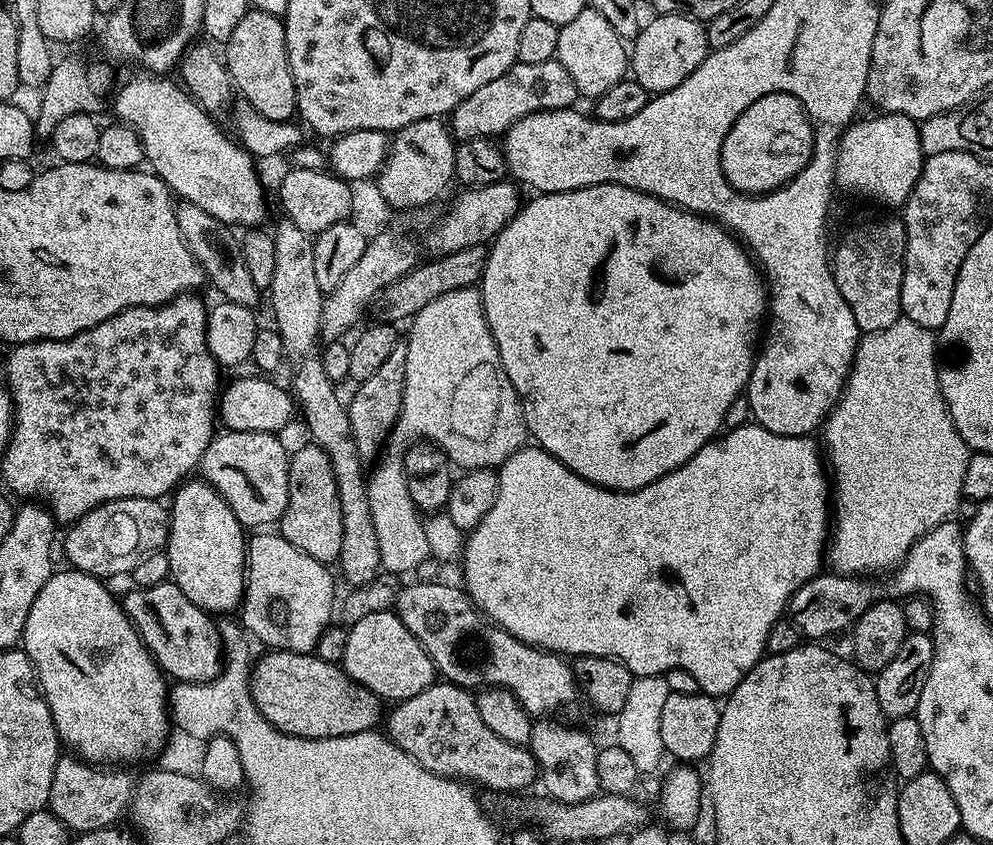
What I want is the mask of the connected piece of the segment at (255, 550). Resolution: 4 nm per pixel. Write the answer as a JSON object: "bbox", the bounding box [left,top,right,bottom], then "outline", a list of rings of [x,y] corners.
{"bbox":[238,534,338,653],"outline":[[[256,534],[256,536],[247,541],[246,547],[248,549],[248,563],[246,565],[246,583],[244,586],[244,598],[238,609],[238,620],[242,625],[245,633],[253,641],[261,640],[265,645],[263,646],[268,650],[279,650],[282,652],[306,652],[311,653],[316,647],[318,638],[322,638],[322,634],[333,623],[332,620],[332,607],[337,607],[338,596],[336,600],[336,584],[332,581],[329,565],[318,562],[314,558],[310,558],[310,554],[302,554],[302,550],[298,550],[298,546],[294,546],[290,542],[286,542],[286,538],[279,534],[273,534],[273,536],[260,536],[264,534]]]}

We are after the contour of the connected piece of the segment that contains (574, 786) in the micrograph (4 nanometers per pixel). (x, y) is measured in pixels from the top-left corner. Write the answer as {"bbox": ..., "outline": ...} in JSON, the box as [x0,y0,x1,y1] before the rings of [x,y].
{"bbox":[527,718,600,804],"outline":[[[540,718],[533,723],[527,742],[533,758],[536,759],[538,780],[549,792],[553,801],[562,804],[586,802],[600,792],[598,782],[598,744],[595,744],[580,728],[559,724],[556,718]]]}

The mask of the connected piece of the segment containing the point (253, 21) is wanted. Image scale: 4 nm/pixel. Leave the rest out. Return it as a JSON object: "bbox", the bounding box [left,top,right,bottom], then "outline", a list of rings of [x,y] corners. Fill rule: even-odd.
{"bbox":[226,10,297,120],"outline":[[[249,10],[246,18],[238,22],[234,34],[226,45],[226,63],[232,75],[235,91],[271,120],[292,120],[297,115],[294,78],[290,74],[290,62],[286,50],[284,21],[274,14]]]}

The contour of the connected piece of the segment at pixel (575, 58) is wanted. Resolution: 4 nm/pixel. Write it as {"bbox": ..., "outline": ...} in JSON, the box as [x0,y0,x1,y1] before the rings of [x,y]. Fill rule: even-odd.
{"bbox":[556,7,630,98],"outline":[[[586,7],[578,18],[559,25],[558,50],[556,59],[574,78],[574,86],[581,97],[595,98],[606,94],[610,86],[614,86],[620,80],[625,79],[630,72],[630,52],[625,41],[620,35],[598,14],[594,9]]]}

